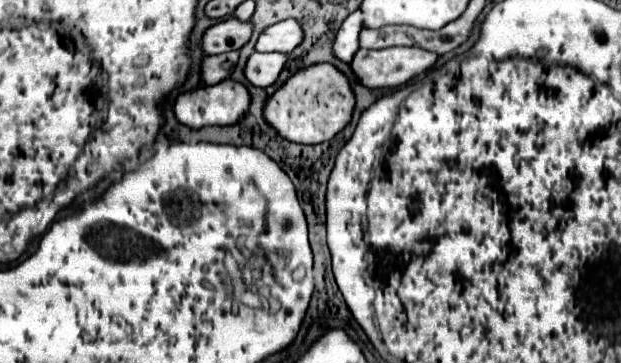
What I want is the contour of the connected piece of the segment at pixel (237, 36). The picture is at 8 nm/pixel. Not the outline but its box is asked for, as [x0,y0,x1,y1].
[203,18,253,54]

